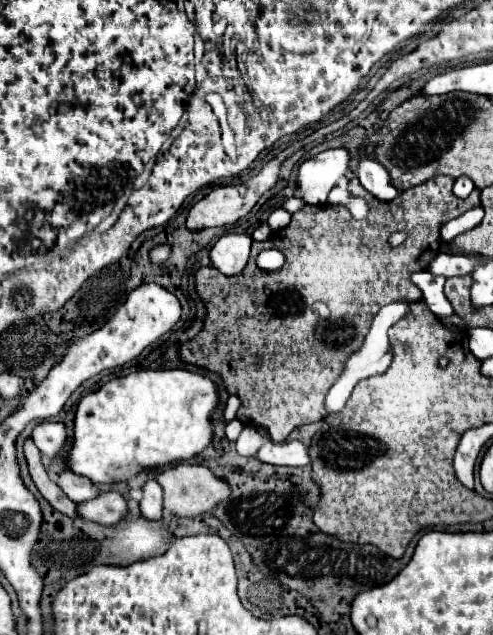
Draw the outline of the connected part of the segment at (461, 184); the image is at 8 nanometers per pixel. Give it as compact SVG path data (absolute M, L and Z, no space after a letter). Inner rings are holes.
M459 177L459 179L455 179L455 187L453 187L453 193L457 195L457 197L461 197L461 199L465 199L471 191L473 191L473 183L471 183L471 179L469 177Z

